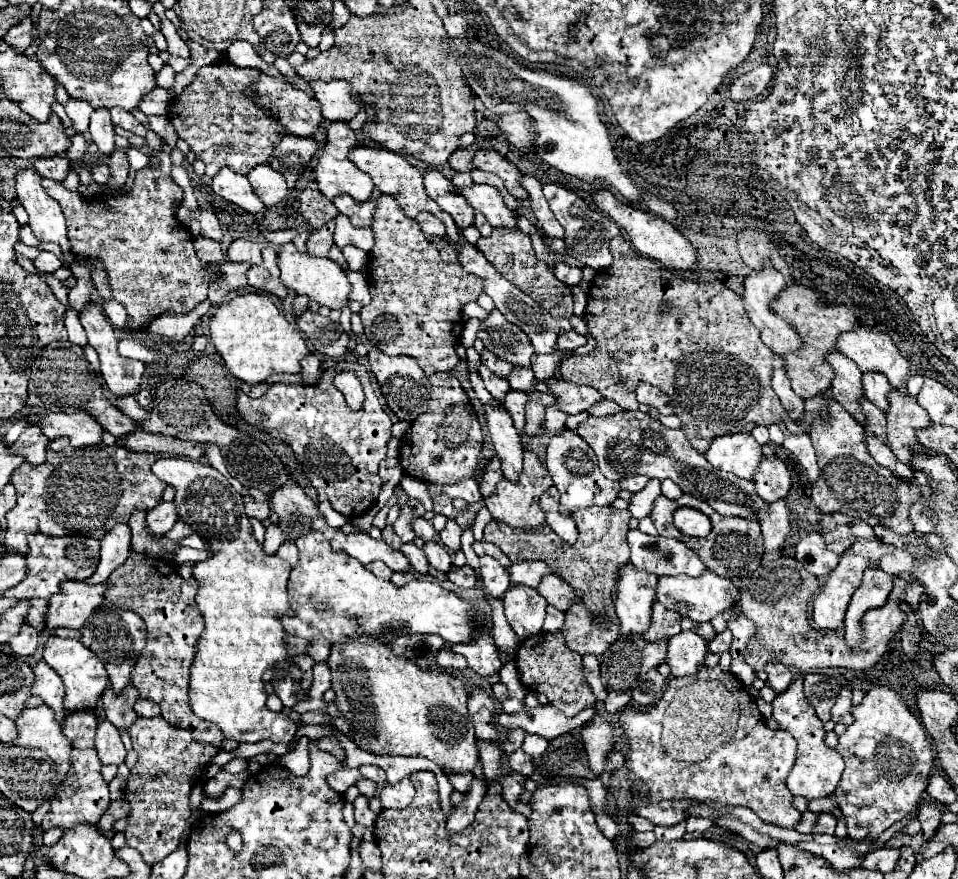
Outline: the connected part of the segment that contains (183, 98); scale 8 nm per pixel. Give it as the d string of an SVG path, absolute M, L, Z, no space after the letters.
M231 62L209 64L199 68L193 82L181 94L173 96L169 120L179 138L185 140L195 156L205 164L205 174L209 178L217 176L225 166L239 174L249 174L253 166L267 164L273 156L273 146L277 146L277 142L287 134L275 114L261 110L253 98L247 98L253 78L261 78L261 74L261 70L239 68Z

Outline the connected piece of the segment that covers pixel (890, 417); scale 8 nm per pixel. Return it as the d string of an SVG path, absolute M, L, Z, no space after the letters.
M891 390L889 402L891 408L887 412L887 440L895 456L907 464L909 458L913 458L913 452L917 450L917 430L925 430L933 422L929 422L929 414L925 414L925 408L919 406L919 402L903 390Z

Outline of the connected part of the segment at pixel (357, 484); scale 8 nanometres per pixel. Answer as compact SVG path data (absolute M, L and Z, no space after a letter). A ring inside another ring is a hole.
M341 364L341 368L329 368L323 372L323 378L315 386L303 386L303 384L273 384L265 396L253 400L243 390L237 390L237 412L259 430L271 434L273 438L281 438L285 444L289 444L297 456L297 460L303 466L305 476L311 480L313 488L319 494L319 500L329 500L333 508L351 518L361 516L367 508L371 508L377 502L379 490L381 490L381 478L377 474L379 462L387 458L387 444L391 440L391 426L393 418L385 410L383 402L379 400L373 384L371 384L371 372L363 364ZM339 372L355 372L357 378L363 384L365 390L365 402L359 412L349 410L345 396L341 390L335 388L333 378Z

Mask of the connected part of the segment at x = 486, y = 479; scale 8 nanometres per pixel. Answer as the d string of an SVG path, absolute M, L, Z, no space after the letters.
M495 456L489 464L487 464L487 472L481 478L481 494L487 498L493 494L497 482L501 482L505 476L501 474L501 460Z

